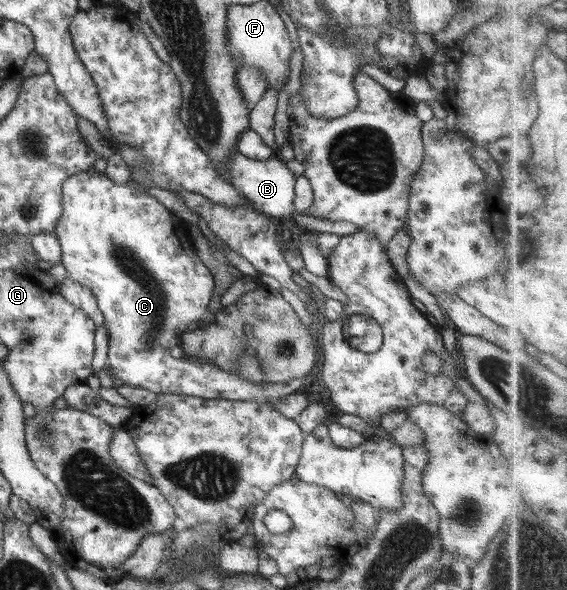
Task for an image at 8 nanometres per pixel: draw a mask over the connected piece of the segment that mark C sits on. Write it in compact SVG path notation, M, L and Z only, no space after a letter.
M92 168L76 173L62 183L63 215L58 220L55 232L62 248L61 263L68 277L79 285L92 290L98 308L104 316L104 326L108 328L108 363L116 378L126 385L142 387L157 394L173 396L202 397L202 399L228 399L230 401L272 400L278 402L282 393L299 391L300 381L275 384L250 383L238 374L226 370L208 361L196 362L192 359L176 359L170 352L178 351L181 341L180 331L190 332L190 323L212 317L208 304L212 299L215 281L212 273L198 258L192 242L187 235L187 222L179 219L170 209L166 209L157 199L140 190L134 181L125 185L116 185L106 173Z

